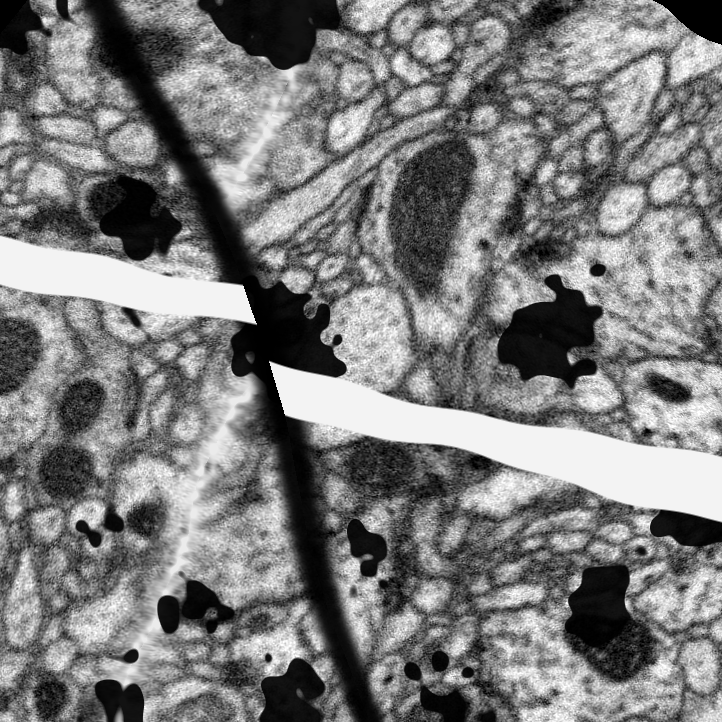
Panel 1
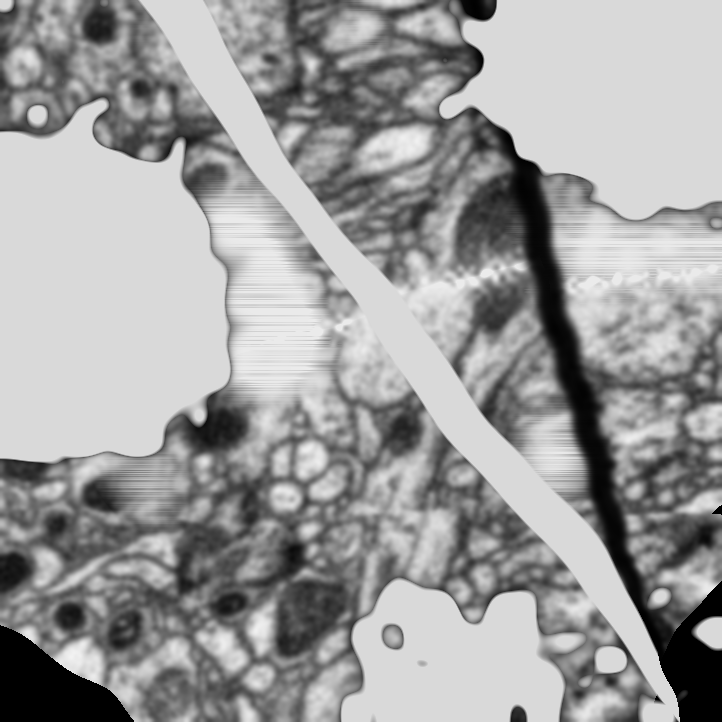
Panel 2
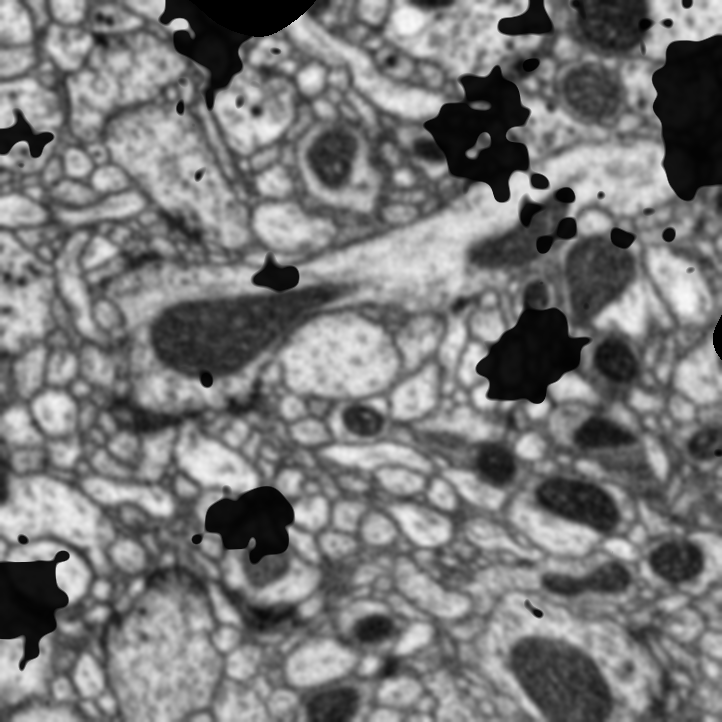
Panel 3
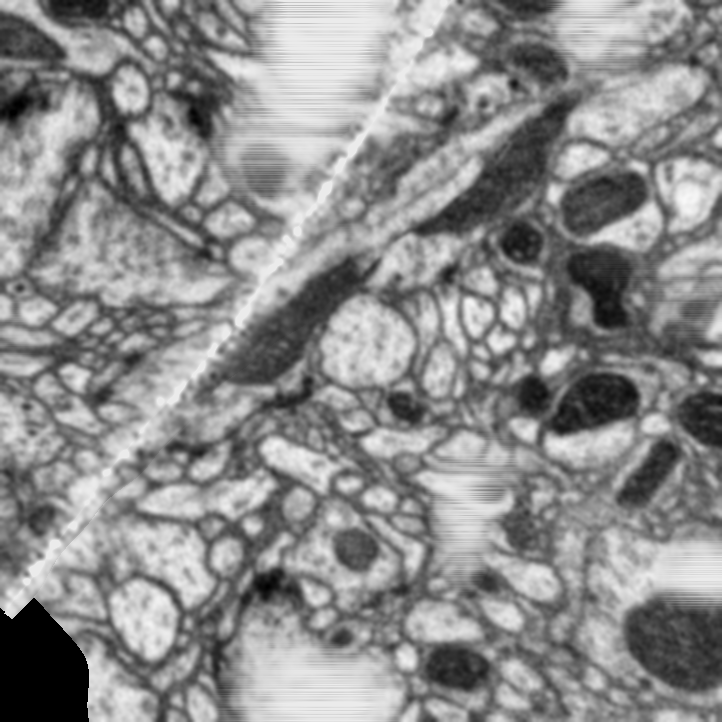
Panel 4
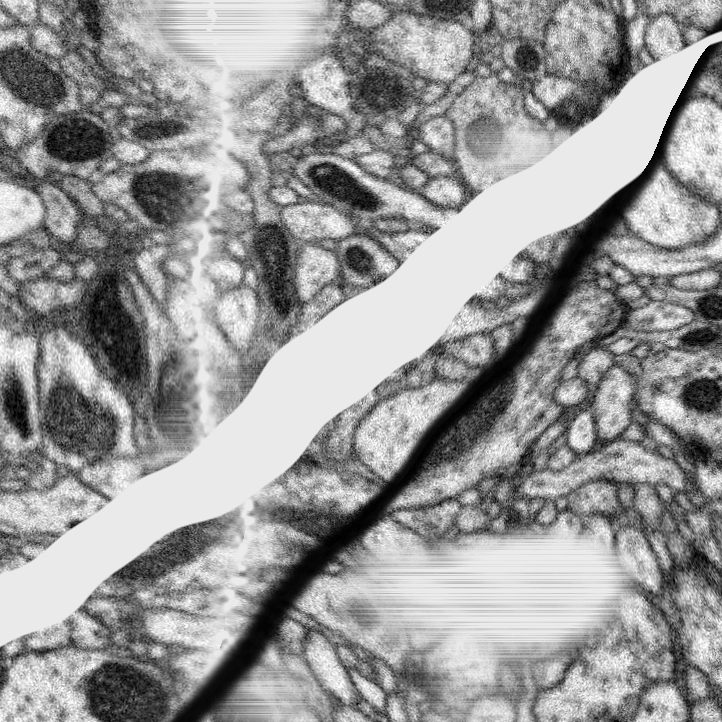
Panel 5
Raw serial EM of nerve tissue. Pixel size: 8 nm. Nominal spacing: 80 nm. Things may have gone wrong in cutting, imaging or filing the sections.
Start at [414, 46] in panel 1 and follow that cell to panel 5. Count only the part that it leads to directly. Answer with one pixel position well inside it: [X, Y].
[655, 316]

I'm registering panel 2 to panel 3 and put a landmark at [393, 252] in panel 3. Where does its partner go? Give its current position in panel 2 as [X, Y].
[432, 448]

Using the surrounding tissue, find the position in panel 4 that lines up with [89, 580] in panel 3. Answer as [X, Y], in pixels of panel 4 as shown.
[184, 609]

